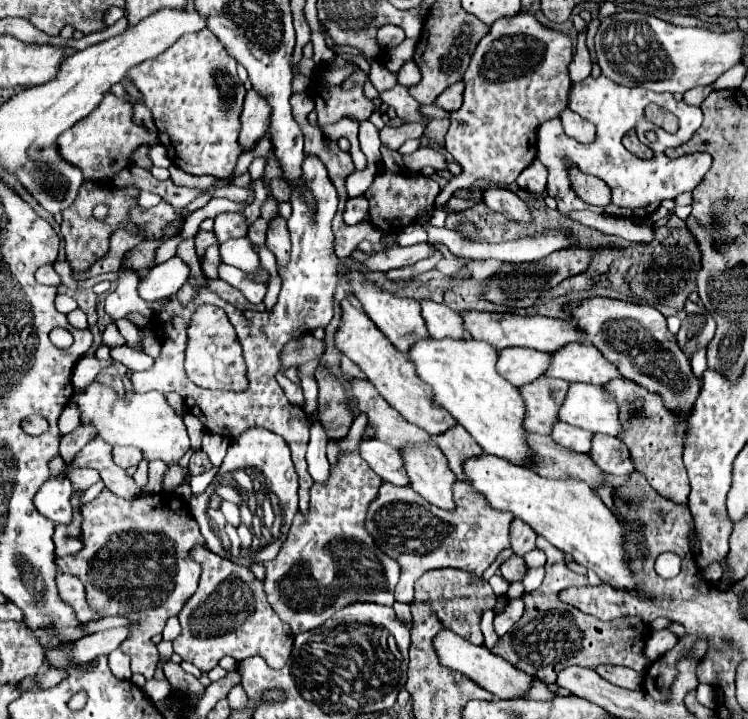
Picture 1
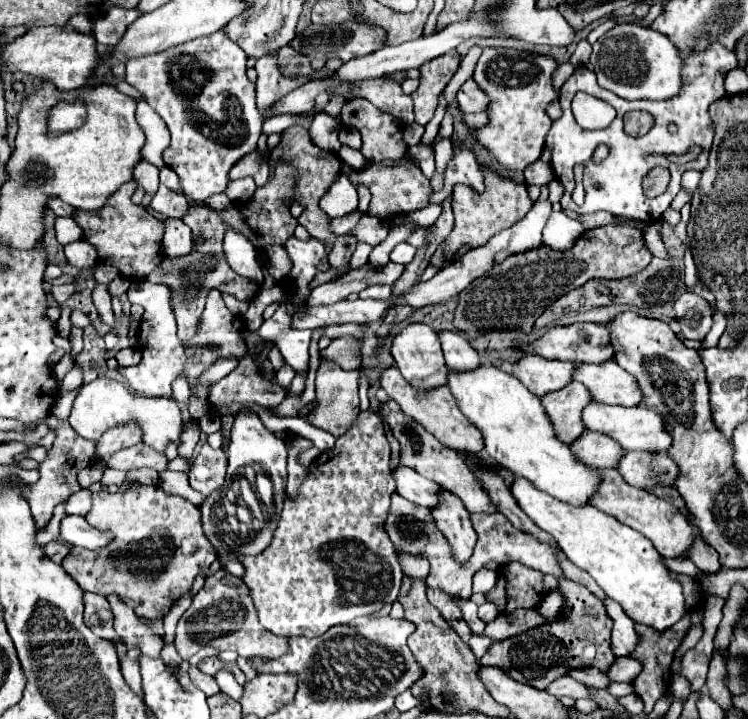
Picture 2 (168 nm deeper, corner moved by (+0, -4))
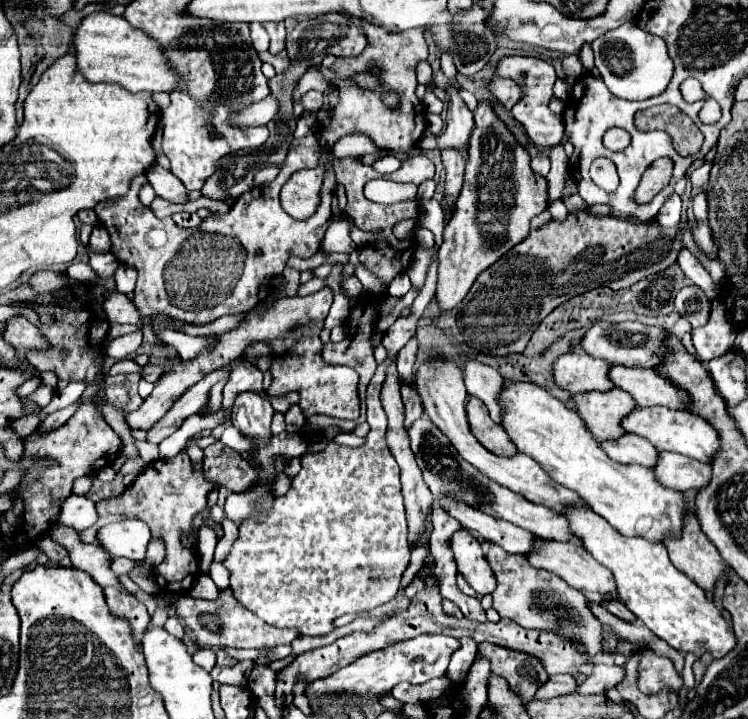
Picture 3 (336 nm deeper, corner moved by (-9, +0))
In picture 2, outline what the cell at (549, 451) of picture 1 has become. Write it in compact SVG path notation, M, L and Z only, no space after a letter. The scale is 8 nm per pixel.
M596 469L596 471L600 475L600 483L596 487L596 493L588 499L590 505L604 511L606 515L616 517L620 523L640 531L646 539L652 541L656 551L664 557L674 559L688 551L688 547L692 545L692 539L694 539L694 527L688 525L684 513L672 501L658 499L656 495L652 495L644 489L628 485L616 469Z

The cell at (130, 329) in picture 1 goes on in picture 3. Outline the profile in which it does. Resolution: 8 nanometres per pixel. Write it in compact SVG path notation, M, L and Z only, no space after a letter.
M87 247L87 255L89 255L89 265L97 275L101 275L103 279L113 277L113 273L119 265L119 261L113 253L101 253L101 251L93 251Z

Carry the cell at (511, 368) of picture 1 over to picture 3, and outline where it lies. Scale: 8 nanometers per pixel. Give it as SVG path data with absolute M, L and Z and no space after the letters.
M573 351L567 355L561 355L555 361L555 381L559 387L575 393L585 393L585 391L611 391L615 385L609 379L609 367L613 367L613 363L609 365L609 361L605 359L593 359L587 353L581 351Z

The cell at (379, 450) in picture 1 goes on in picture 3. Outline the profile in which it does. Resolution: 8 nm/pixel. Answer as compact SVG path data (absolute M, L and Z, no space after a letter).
M445 499L443 507L449 511L451 517L459 519L463 527L477 531L487 541L503 547L507 553L515 555L529 555L535 549L535 535L525 531L513 523L505 523L501 519L491 519L489 515L467 507L465 503L457 503L453 499Z

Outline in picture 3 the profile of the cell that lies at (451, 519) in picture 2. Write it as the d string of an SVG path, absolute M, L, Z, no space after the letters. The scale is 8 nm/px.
M459 529L453 535L453 553L459 573L465 577L465 581L479 593L479 595L491 595L497 587L497 581L493 579L493 571L483 555L481 543L473 539L465 529Z

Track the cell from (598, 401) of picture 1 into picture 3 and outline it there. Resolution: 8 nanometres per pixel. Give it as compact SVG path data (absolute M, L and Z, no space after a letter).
M665 407L635 409L631 415L625 417L623 427L629 433L649 439L659 451L681 453L681 455L687 455L687 457L697 459L701 463L711 463L721 449L719 433L711 427L711 423L705 421L701 415L687 413L687 411L673 411L673 409L665 409Z

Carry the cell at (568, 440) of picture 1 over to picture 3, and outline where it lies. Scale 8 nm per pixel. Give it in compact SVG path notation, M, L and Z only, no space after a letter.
M627 433L615 441L603 441L603 451L619 463L637 463L643 467L655 467L659 451L643 437Z

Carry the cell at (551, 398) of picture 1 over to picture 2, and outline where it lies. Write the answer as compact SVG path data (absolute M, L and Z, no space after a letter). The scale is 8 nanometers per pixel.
M568 383L564 391L554 391L548 395L542 395L542 407L546 409L548 419L552 419L552 427L556 427L556 435L560 435L562 443L574 441L582 431L582 409L590 401L590 393L582 383Z

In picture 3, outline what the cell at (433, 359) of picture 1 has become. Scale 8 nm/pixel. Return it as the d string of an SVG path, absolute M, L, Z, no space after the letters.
M505 383L501 395L505 405L503 429L509 433L519 453L533 457L553 481L577 491L591 509L607 519L627 537L643 537L651 543L663 543L669 535L683 531L685 515L691 511L681 491L657 483L651 469L641 465L621 465L601 451L597 439L585 427L585 421L567 409L565 403L533 383Z

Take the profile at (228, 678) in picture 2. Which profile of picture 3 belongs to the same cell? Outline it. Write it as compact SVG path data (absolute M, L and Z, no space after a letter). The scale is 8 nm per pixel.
M241 661L233 667L213 667L211 669L211 679L217 683L231 683L231 685L241 685L247 681L249 671L253 669L253 661Z

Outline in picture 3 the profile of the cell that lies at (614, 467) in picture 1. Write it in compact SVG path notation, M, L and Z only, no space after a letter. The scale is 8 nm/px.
M669 451L659 453L659 463L653 471L661 485L673 487L677 491L689 491L689 489L699 491L699 489L707 487L709 479L711 479L709 465L705 465L697 459L679 455L679 453L669 453Z

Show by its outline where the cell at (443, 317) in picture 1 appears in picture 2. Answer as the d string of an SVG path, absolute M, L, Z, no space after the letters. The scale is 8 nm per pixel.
M452 329L438 331L438 339L442 343L446 365L452 367L454 371L470 371L480 365L478 351L458 331L452 331Z

